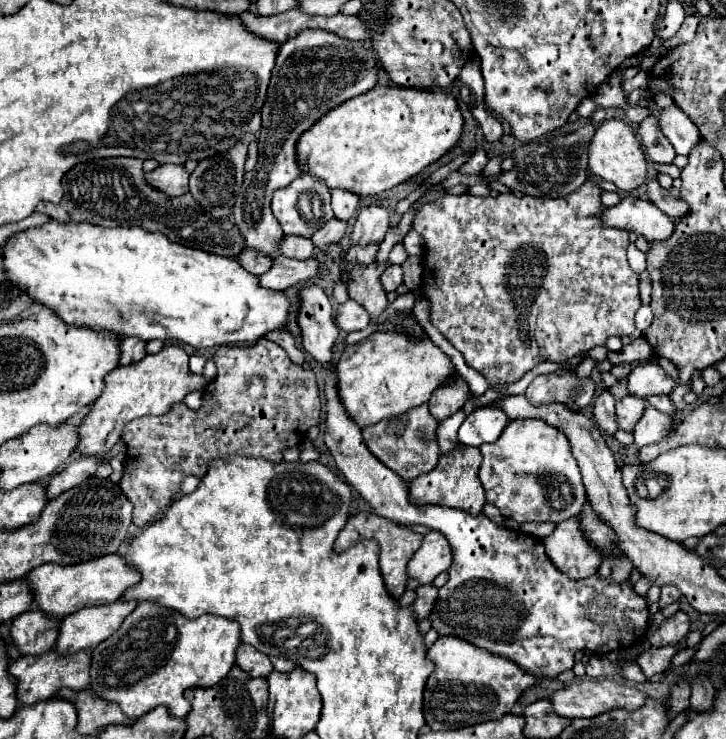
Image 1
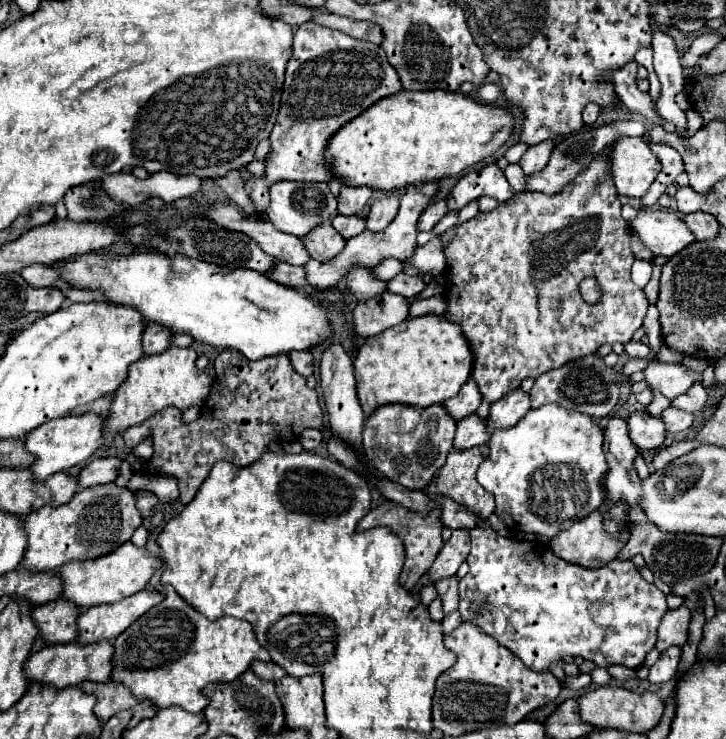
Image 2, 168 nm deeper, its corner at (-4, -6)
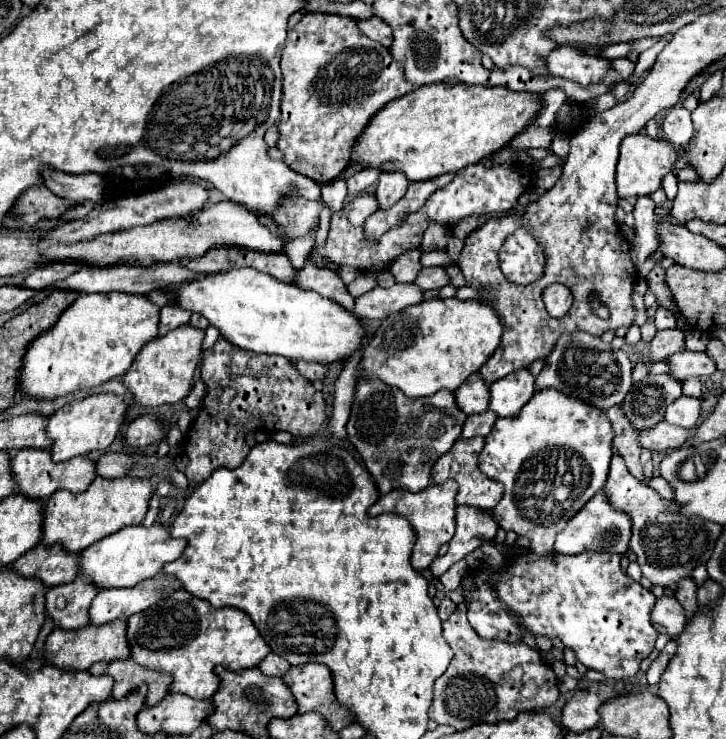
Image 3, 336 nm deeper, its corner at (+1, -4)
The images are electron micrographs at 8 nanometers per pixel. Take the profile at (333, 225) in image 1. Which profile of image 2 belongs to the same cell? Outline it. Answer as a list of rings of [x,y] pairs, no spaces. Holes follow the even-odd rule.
[[[335,216],[333,218],[333,228],[345,238],[353,238],[357,234],[361,234],[365,230],[365,222],[359,218],[359,216]]]

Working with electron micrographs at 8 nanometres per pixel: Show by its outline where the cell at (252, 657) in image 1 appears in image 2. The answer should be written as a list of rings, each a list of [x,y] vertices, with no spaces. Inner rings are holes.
[[[255,660],[253,664],[251,664],[251,670],[255,672],[255,676],[259,676],[261,680],[279,680],[279,678],[283,678],[287,672],[279,666],[279,664],[275,664],[275,662],[261,662],[261,660]]]

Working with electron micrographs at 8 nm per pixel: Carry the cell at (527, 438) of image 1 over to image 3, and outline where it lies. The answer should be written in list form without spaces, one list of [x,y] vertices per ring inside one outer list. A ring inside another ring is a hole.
[[[538,390],[532,400],[514,416],[498,418],[492,432],[486,436],[486,446],[480,452],[478,468],[492,480],[504,484],[504,496],[492,510],[494,520],[506,532],[512,530],[530,540],[530,550],[536,554],[550,554],[558,532],[566,522],[598,492],[608,478],[608,466],[612,458],[614,430],[606,412],[578,402],[560,390]]]

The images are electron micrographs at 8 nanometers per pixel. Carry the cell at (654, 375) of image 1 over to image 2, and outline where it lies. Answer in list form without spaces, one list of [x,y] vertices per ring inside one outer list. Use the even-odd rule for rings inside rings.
[[[651,360],[643,370],[645,382],[653,392],[659,392],[673,400],[679,394],[685,394],[693,382],[701,382],[701,374],[695,374],[681,364],[663,364]]]

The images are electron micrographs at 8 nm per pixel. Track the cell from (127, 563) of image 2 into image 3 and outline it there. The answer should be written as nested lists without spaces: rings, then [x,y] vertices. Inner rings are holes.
[[[154,522],[150,528],[146,526],[128,526],[112,534],[110,538],[102,538],[80,554],[82,574],[88,582],[96,584],[98,588],[128,588],[136,586],[142,580],[154,578],[164,564],[172,562],[174,558],[182,556],[186,548],[184,538],[170,538],[170,532],[160,522]]]

